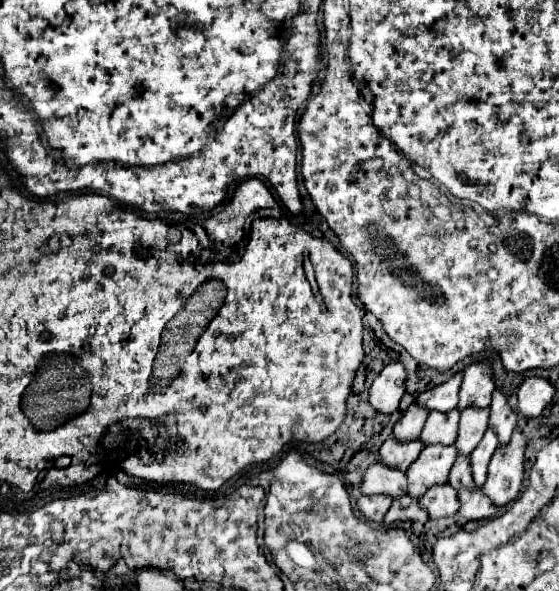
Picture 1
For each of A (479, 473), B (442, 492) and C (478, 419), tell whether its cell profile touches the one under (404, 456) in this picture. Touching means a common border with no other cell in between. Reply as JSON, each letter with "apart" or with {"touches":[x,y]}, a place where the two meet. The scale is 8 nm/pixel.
{"A":"apart","B":"apart","C":"apart"}

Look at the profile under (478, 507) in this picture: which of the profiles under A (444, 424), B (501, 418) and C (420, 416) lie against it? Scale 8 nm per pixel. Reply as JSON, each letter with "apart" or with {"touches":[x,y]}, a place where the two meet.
{"A":"apart","B":"apart","C":"apart"}

